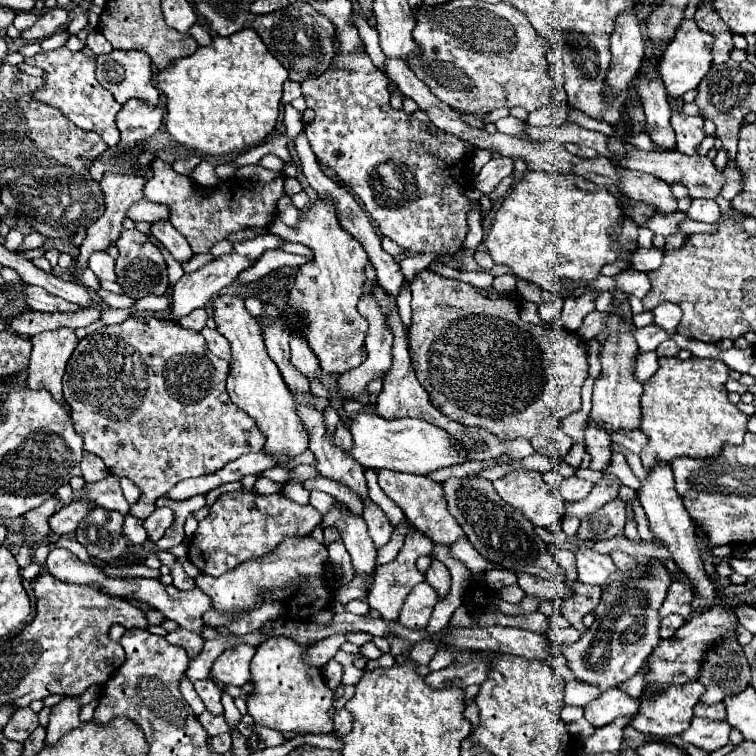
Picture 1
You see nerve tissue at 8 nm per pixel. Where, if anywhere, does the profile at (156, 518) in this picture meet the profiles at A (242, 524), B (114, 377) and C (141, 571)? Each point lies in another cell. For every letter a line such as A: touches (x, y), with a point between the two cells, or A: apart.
A: apart
B: touches (149, 514)
C: apart

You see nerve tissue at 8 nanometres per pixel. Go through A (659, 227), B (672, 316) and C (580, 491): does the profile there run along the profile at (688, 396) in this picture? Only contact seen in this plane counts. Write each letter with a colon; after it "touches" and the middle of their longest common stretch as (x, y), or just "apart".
A: apart
B: apart
C: apart

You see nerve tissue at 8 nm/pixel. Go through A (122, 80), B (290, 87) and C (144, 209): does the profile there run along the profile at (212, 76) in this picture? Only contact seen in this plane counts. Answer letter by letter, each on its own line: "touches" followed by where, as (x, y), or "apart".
A: touches (156, 84)
B: touches (282, 88)
C: apart

